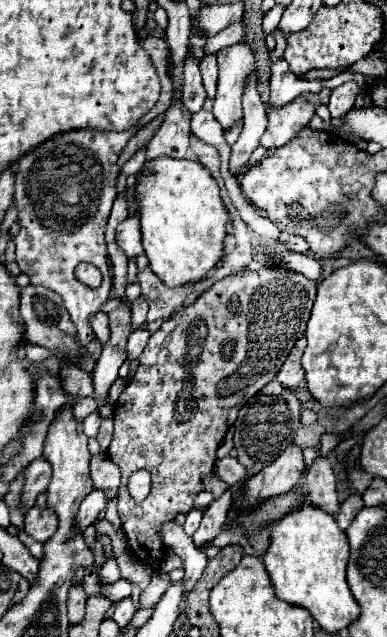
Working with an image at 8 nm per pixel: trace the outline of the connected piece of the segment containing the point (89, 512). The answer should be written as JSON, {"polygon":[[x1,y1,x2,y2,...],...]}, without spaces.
{"polygon":[[94,489,94,491,82,501,80,511,78,511,78,517,76,517,80,529,86,529,90,523,96,521,98,513,104,511,106,501,108,501,108,497,106,497,106,493,104,493,102,489]]}

